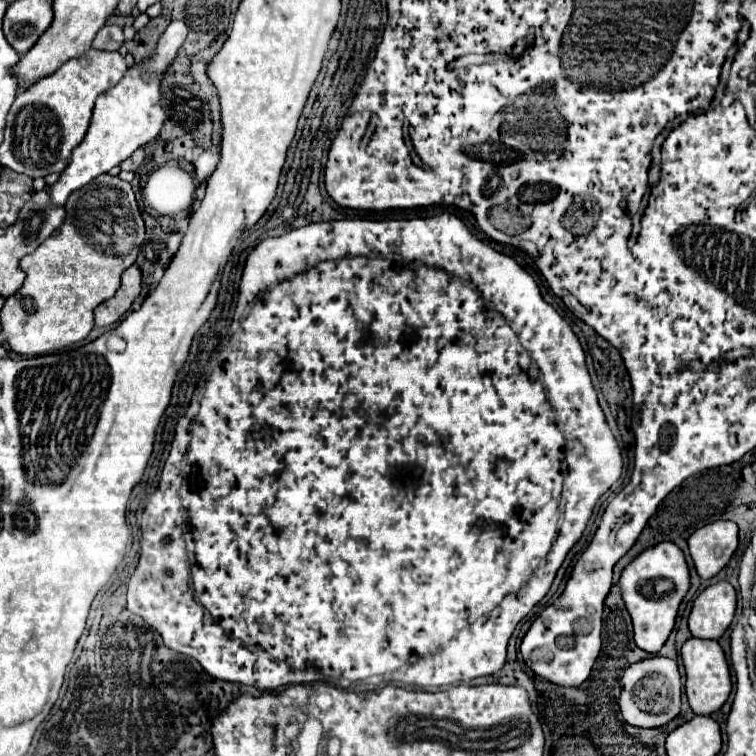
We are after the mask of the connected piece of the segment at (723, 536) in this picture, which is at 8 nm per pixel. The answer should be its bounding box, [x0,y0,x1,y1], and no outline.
[688,520,738,578]

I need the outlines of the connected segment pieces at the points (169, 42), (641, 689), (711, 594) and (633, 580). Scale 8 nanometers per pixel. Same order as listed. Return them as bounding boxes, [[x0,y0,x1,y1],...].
[[48,22,188,206],[618,656,680,728],[688,580,736,640],[620,542,690,654]]

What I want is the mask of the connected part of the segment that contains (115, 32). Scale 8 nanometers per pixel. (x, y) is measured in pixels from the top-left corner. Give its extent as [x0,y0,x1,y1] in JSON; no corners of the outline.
[92,24,124,52]

